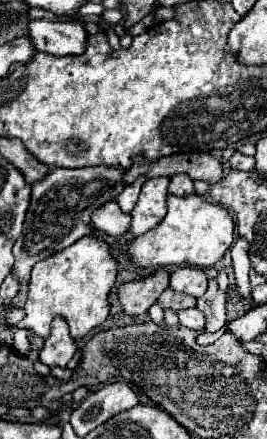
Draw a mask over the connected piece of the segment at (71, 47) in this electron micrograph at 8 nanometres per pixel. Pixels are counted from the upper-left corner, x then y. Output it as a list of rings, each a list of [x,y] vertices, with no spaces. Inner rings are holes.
[[[31,20],[29,38],[39,52],[47,52],[53,56],[69,56],[85,52],[89,34],[83,20],[77,22]]]

